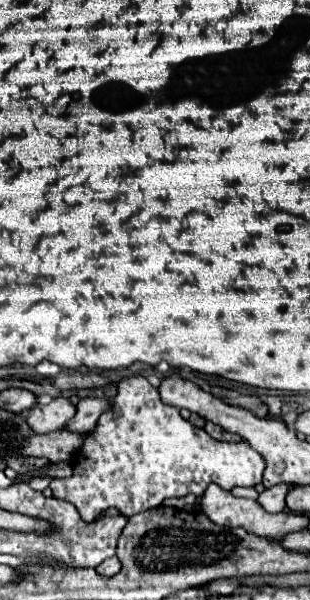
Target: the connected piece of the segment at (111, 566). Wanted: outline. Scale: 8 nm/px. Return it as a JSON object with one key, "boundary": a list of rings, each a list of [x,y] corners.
{"boundary":[[[111,557],[111,559],[105,559],[101,565],[97,565],[95,567],[95,571],[99,573],[99,575],[115,575],[115,573],[119,573],[119,559],[117,557]]]}

